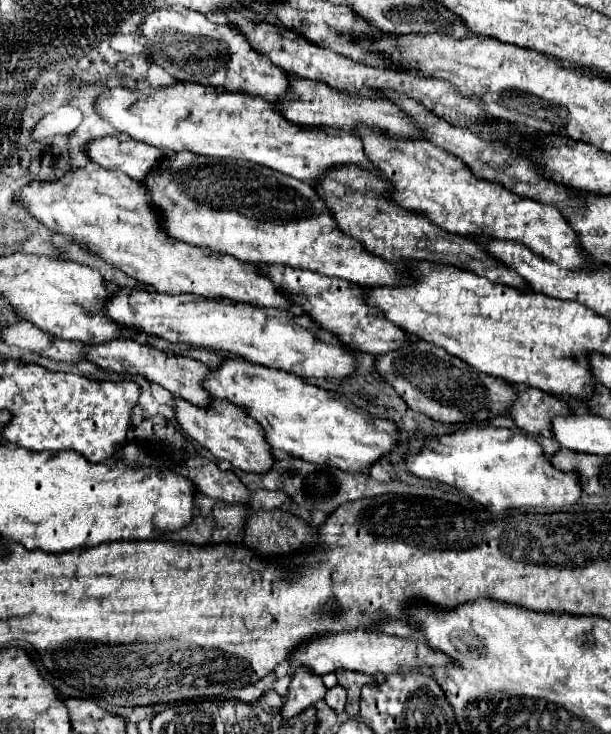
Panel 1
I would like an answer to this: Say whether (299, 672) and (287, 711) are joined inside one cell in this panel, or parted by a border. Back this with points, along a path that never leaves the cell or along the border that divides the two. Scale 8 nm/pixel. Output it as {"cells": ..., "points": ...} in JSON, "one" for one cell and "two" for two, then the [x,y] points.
{"cells":"one","points":[[312,690],[294,705]]}

